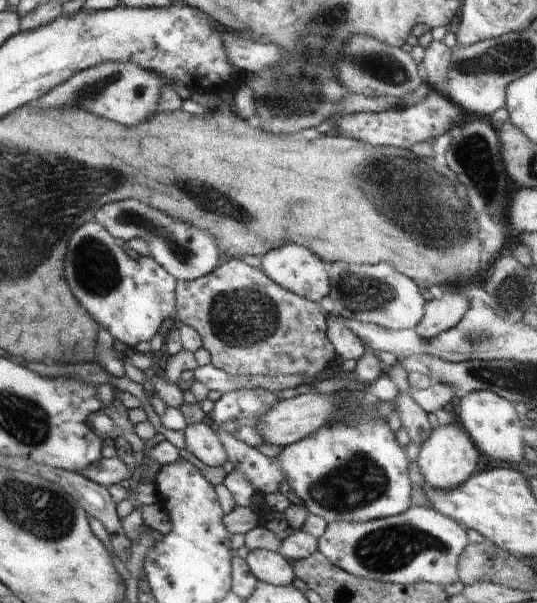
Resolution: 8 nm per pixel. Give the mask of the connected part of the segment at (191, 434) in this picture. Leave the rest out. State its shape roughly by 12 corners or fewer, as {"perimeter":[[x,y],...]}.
{"perimeter":[[206,423],[185,429],[186,449],[210,467],[227,454]]}

